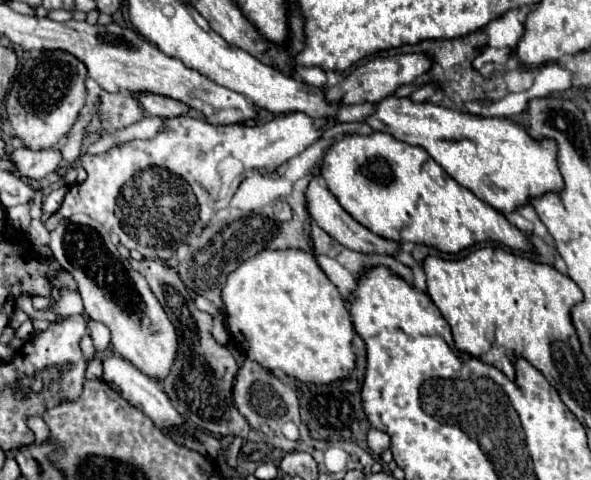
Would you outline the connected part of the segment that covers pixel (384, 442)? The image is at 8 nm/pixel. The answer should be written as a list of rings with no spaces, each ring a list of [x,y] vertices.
[[[372,428],[372,430],[368,432],[368,448],[370,448],[372,454],[380,456],[384,450],[390,448],[390,436],[388,436],[386,432],[380,432],[380,430]]]

